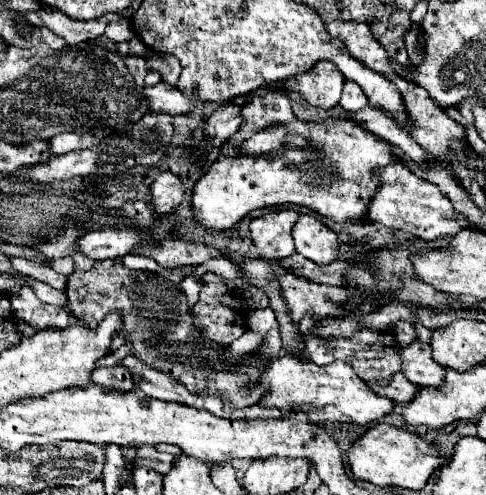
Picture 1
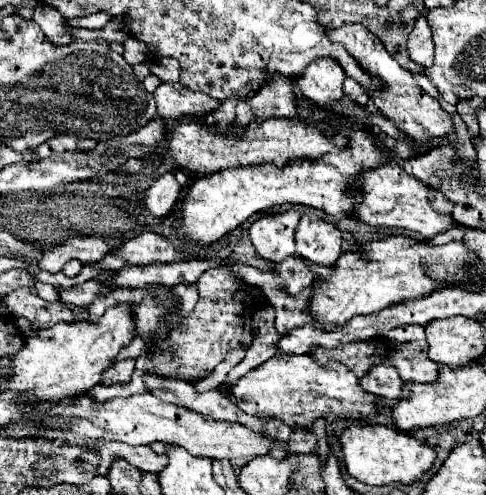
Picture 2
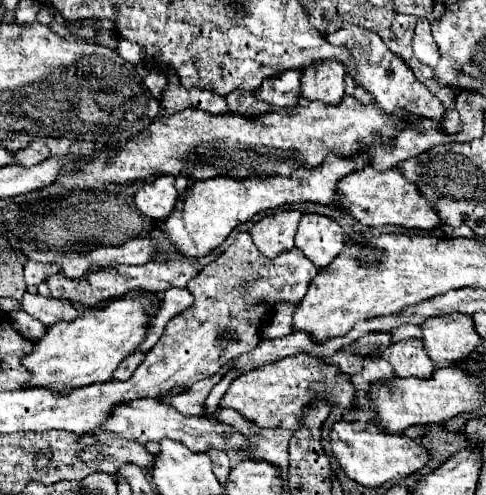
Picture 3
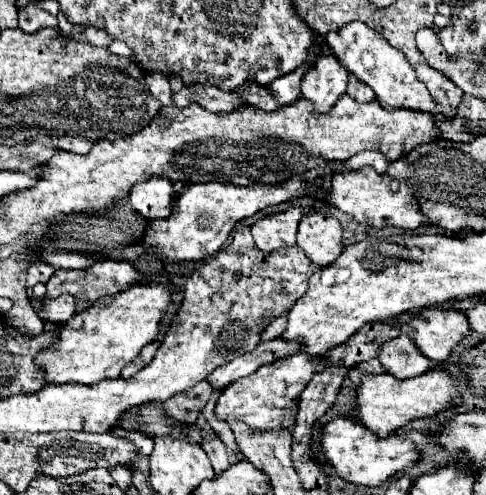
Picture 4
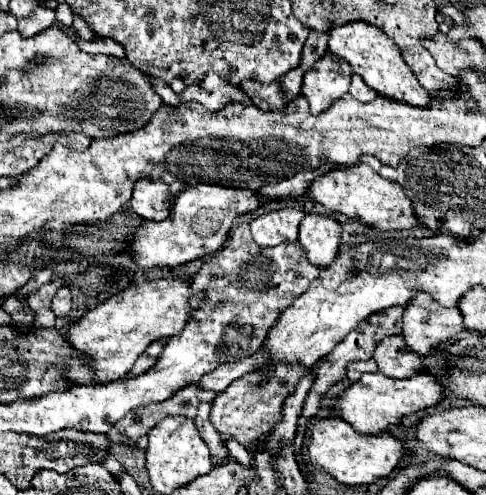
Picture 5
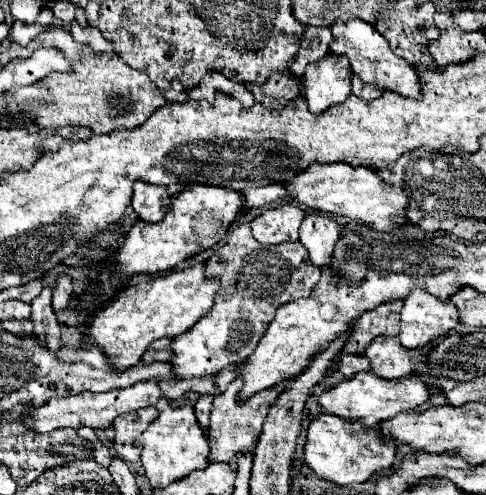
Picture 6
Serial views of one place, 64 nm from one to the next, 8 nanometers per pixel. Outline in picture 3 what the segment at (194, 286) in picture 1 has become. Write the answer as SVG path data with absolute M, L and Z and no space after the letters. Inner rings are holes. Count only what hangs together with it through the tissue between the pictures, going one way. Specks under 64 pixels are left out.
M170 288L168 292L164 292L162 308L156 314L156 318L152 322L152 328L148 328L147 337L138 347L137 351L147 353L151 350L158 340L160 340L162 330L168 324L168 320L172 318L174 310L176 310L176 314L180 314L180 312L188 310L190 306L192 306L192 294L188 294L186 288Z

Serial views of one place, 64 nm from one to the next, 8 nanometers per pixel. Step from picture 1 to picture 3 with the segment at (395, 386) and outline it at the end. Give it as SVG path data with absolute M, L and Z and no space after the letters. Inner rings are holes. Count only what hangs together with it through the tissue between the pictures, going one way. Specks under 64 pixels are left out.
M370 356L364 360L361 376L352 376L352 384L358 390L369 391L373 383L395 378L391 365L380 356Z

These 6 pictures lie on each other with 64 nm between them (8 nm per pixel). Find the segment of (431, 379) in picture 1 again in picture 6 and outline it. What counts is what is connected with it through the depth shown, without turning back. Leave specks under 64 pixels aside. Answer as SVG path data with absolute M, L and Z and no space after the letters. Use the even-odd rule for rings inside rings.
M378 336L366 350L366 358L372 362L372 372L384 378L404 378L414 372L408 350L400 344L398 336Z

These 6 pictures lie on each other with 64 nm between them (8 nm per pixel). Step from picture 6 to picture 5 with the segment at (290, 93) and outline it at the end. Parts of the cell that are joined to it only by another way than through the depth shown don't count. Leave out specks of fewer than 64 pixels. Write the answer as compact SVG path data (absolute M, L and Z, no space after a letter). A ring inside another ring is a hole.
M246 80L244 84L240 84L240 88L258 108L264 108L266 112L286 108L286 102L282 100L282 92L280 92L280 80L274 80L268 86L254 86L252 80Z

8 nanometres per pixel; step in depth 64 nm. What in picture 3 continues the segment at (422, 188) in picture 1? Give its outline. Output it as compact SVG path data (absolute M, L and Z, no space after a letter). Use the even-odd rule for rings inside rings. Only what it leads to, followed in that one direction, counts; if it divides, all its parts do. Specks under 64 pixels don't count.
M366 166L360 172L352 172L346 178L338 182L338 194L340 194L340 206L354 216L364 226L402 226L406 230L436 230L440 226L438 212L428 200L420 194L420 190L406 180L398 168L390 168L384 172L378 172L372 166Z

